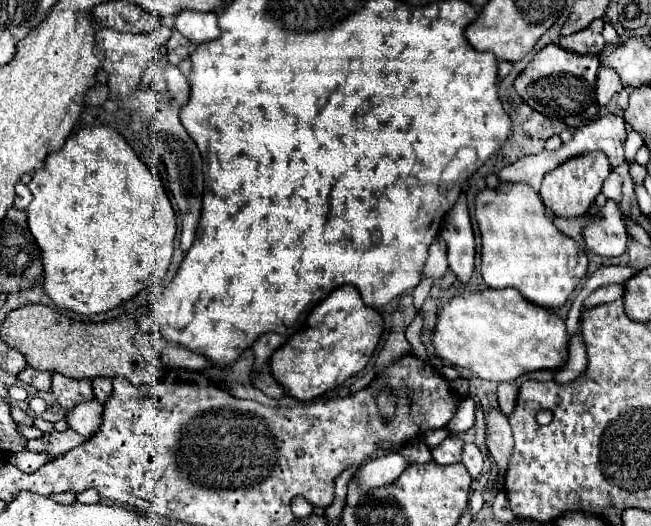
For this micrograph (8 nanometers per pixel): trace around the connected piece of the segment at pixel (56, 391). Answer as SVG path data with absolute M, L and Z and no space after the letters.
M54 374L52 376L52 394L62 408L72 410L74 406L78 406L82 402L90 402L94 398L92 380L88 380L88 378L74 380L74 378L66 378L62 374Z

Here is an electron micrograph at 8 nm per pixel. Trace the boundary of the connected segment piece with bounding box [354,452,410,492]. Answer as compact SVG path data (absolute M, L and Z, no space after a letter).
M388 452L382 454L380 458L364 464L358 472L356 472L356 480L362 484L362 490L370 490L370 488L378 488L382 484L392 484L408 466L408 458L398 454L398 452Z

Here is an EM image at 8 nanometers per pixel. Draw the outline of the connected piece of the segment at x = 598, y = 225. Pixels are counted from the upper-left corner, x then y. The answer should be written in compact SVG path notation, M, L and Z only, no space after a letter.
M606 202L602 212L584 228L584 240L590 250L602 256L622 256L628 244L628 232L618 204Z

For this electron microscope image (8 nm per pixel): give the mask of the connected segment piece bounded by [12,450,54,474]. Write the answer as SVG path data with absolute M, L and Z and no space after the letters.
M30 450L18 452L18 454L12 458L12 462L14 462L22 472L28 472L28 474L36 472L40 466L44 466L44 464L48 464L48 462L52 462L52 460L54 460L54 458L50 458L50 456L46 456L46 454L38 454L38 452L30 452Z

